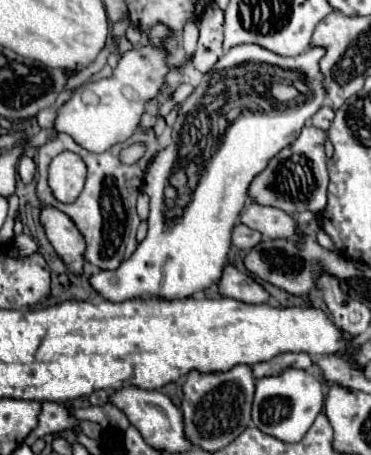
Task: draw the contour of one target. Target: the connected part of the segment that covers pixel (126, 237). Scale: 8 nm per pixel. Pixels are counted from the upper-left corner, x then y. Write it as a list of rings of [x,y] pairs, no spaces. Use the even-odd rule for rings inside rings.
[[[144,114],[142,118],[142,124],[140,124],[140,130],[128,138],[126,142],[110,148],[108,152],[102,152],[102,154],[94,154],[94,152],[88,152],[84,150],[82,146],[78,146],[68,134],[58,134],[56,140],[44,144],[42,148],[38,148],[38,154],[34,158],[36,162],[36,170],[38,170],[38,198],[42,204],[54,204],[58,210],[66,212],[72,222],[76,224],[76,228],[80,230],[80,234],[84,236],[84,242],[86,242],[86,252],[84,252],[84,260],[94,264],[96,268],[100,270],[114,270],[118,268],[118,264],[122,260],[126,260],[126,250],[128,250],[128,256],[134,252],[136,248],[136,228],[140,224],[140,218],[136,214],[136,196],[140,194],[140,186],[142,186],[142,176],[144,176],[144,170],[148,166],[148,162],[152,160],[152,156],[158,152],[158,140],[154,136],[154,132],[144,132],[144,128],[152,128],[156,124],[156,118],[150,116],[150,114]],[[136,142],[142,142],[146,144],[146,154],[134,164],[134,166],[126,166],[120,162],[118,154],[122,148],[130,146],[130,144],[136,144]],[[64,150],[70,150],[74,154],[78,154],[86,166],[88,166],[88,176],[86,176],[86,184],[84,184],[84,190],[80,192],[80,196],[72,202],[72,204],[62,204],[54,198],[50,186],[48,186],[48,166],[50,166],[50,160],[54,156],[58,156],[60,152]]]

